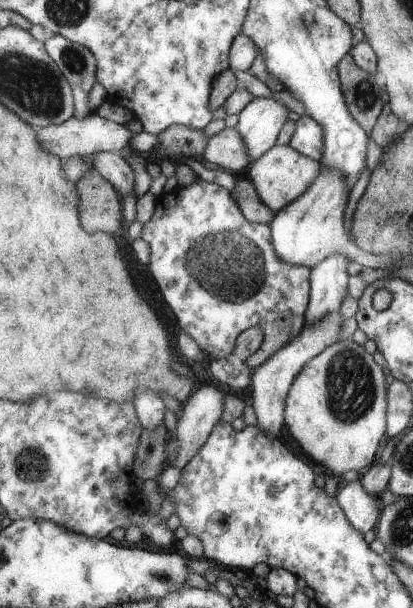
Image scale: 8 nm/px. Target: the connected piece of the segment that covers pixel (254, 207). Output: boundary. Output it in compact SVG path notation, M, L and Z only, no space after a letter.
M235 176L235 183L231 193L233 199L237 201L237 205L240 205L241 213L244 213L244 216L250 222L259 224L271 223L276 213L271 211L269 207L265 207L265 203L259 199L259 194L251 180Z

